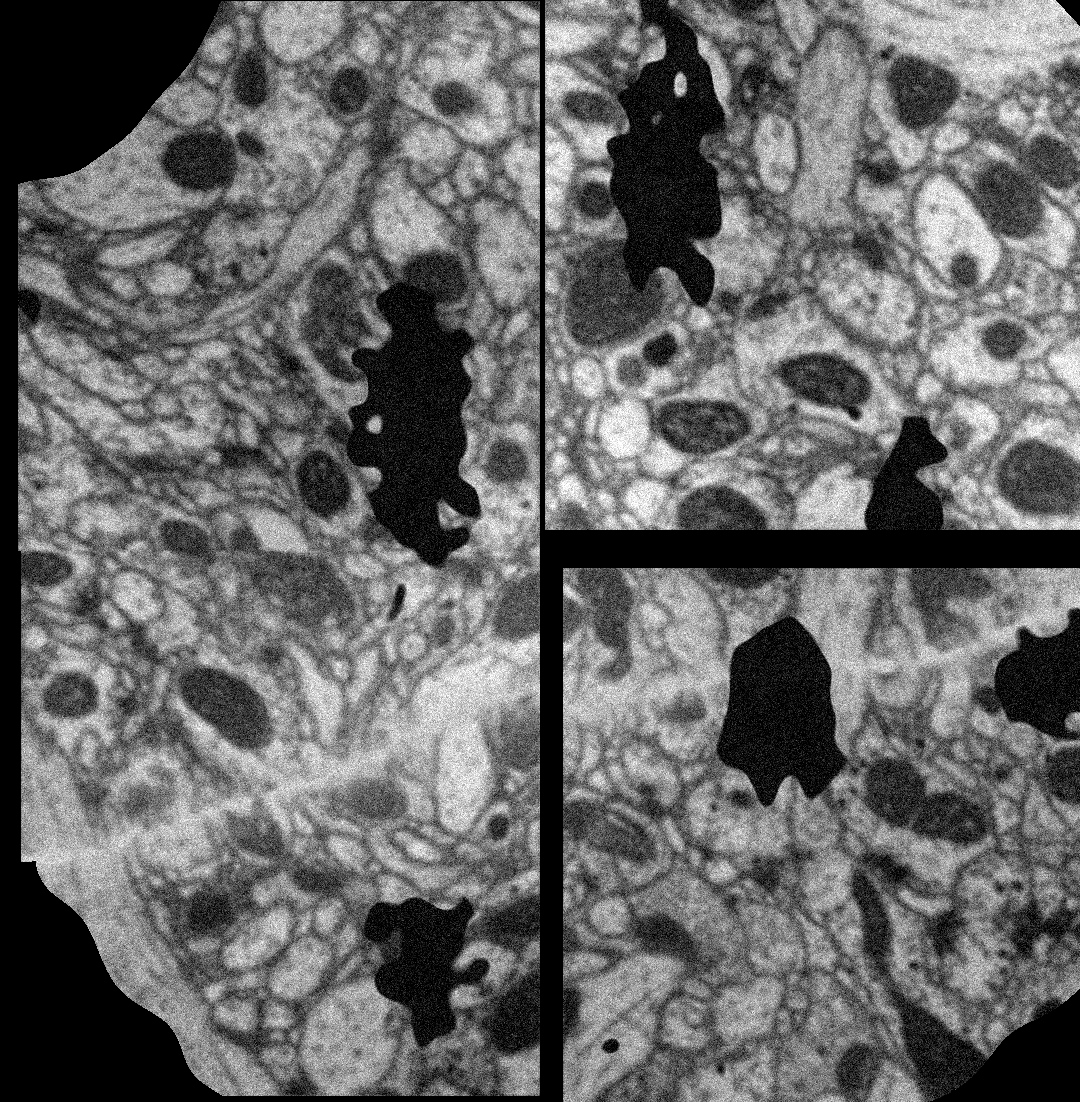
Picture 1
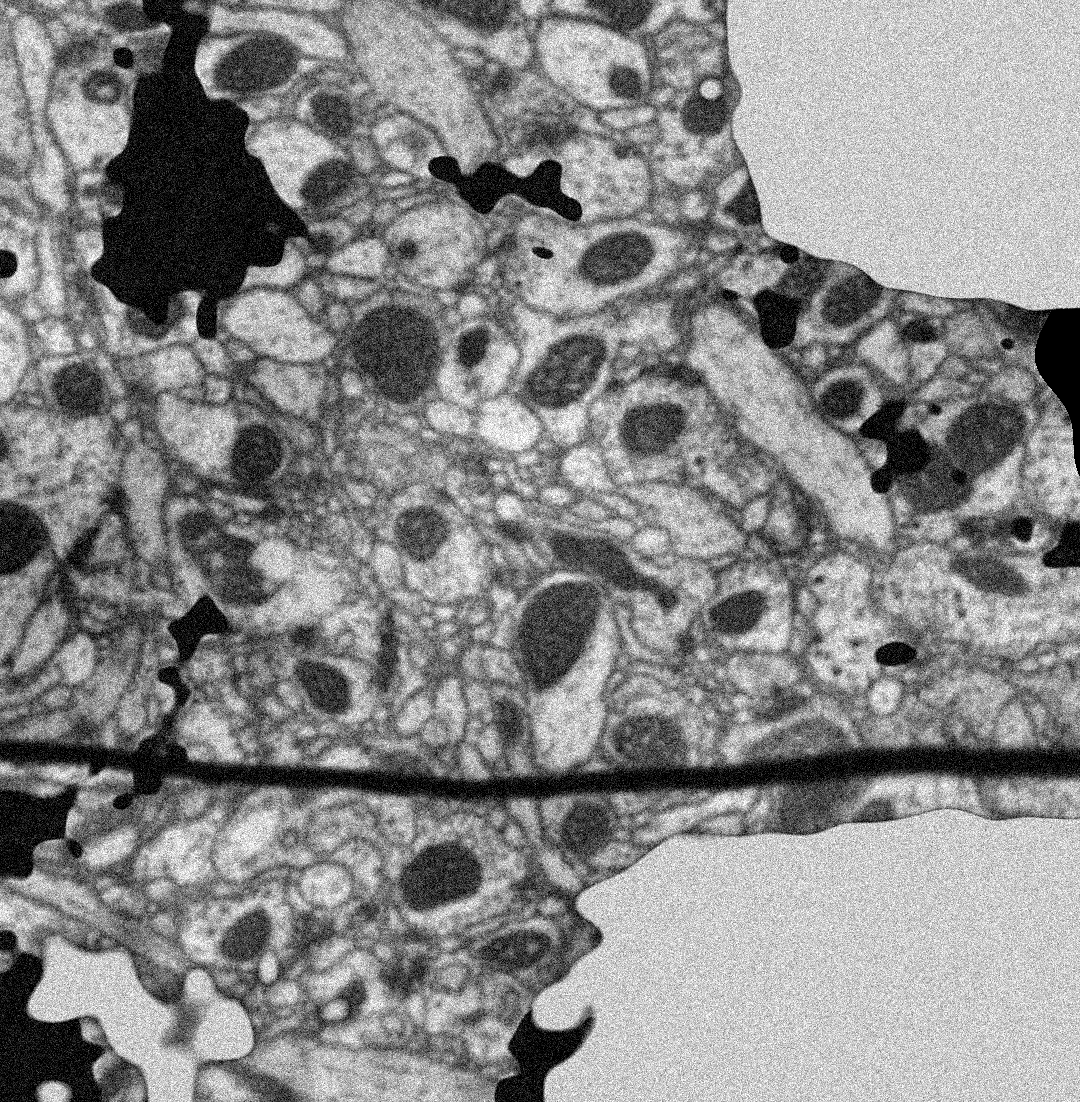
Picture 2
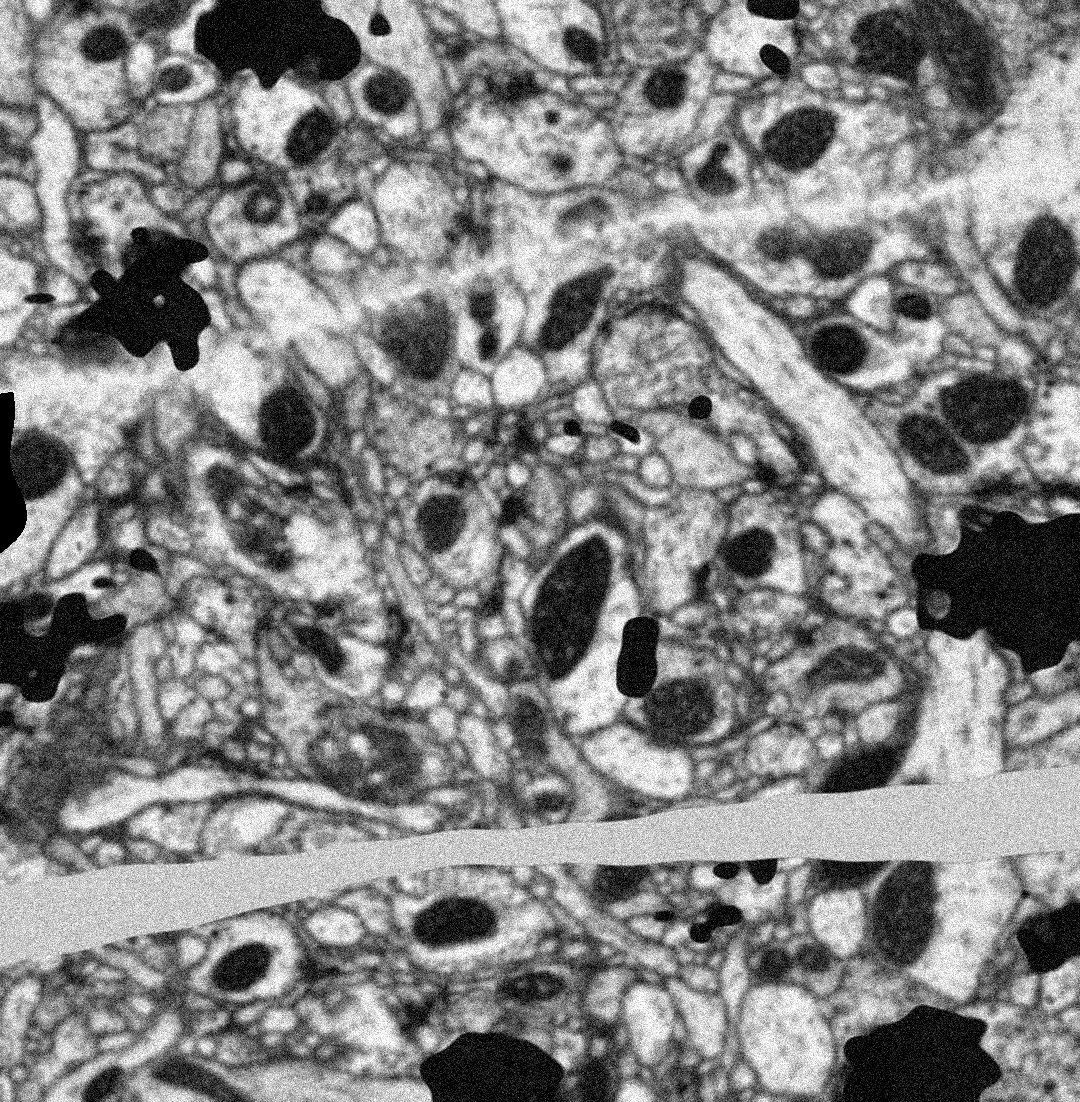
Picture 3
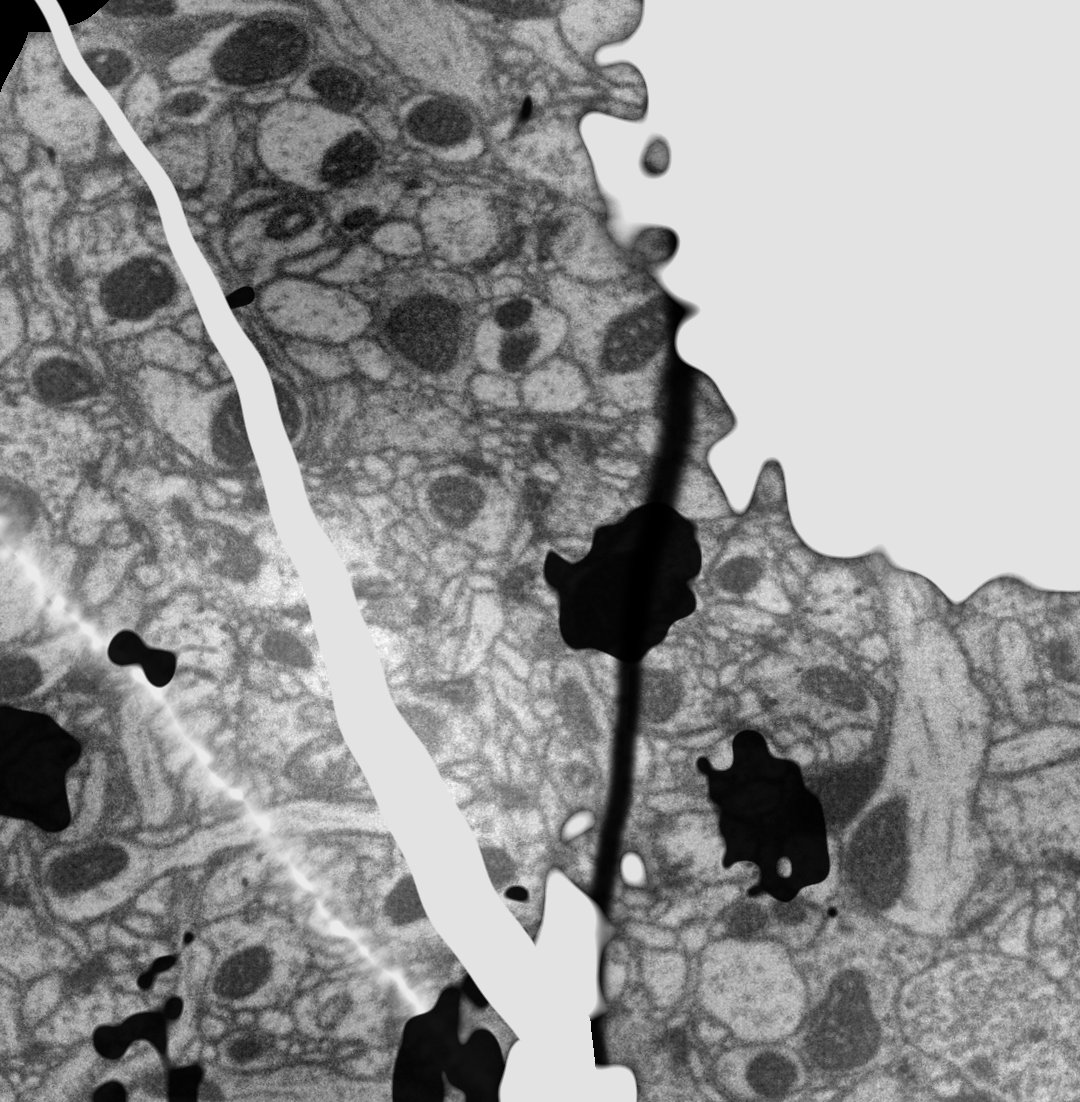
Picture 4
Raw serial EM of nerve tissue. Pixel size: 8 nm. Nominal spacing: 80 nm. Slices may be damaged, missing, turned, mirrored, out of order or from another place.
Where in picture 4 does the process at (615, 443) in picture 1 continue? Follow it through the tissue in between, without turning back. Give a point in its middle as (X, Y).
(559, 387)

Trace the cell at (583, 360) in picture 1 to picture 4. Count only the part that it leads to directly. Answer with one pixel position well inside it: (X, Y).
(504, 394)

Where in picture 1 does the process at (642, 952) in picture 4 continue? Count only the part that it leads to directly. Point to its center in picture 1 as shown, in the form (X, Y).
(298, 972)

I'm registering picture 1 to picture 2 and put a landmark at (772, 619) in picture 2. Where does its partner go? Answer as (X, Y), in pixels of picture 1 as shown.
(694, 737)

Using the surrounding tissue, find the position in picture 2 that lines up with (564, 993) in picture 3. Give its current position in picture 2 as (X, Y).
(533, 955)

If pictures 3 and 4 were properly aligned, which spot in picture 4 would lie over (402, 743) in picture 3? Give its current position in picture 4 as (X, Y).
(444, 717)

